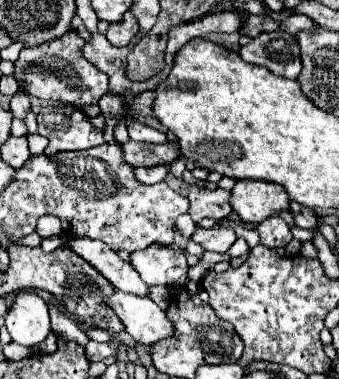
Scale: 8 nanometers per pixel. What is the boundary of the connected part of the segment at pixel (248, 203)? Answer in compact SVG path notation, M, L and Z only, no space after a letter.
M236 180L232 188L230 206L244 222L262 222L274 212L288 210L288 194L282 186L274 182L256 180Z

